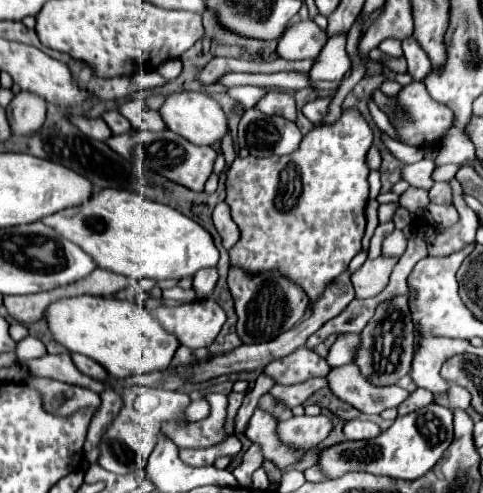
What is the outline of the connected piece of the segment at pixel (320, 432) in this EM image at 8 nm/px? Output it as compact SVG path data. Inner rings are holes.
M299 415L279 423L279 439L297 449L317 447L333 429L333 421L327 415Z

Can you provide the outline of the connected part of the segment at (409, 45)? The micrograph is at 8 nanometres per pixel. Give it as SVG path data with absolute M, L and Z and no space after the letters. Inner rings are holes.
M407 37L403 41L403 51L405 51L407 65L409 65L409 73L415 77L415 81L423 81L425 71L429 71L429 67L431 67L427 53L421 49L421 45L413 37Z

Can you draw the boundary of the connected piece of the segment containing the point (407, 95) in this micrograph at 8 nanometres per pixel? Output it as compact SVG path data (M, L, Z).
M423 83L405 85L397 95L393 95L393 99L399 103L399 111L391 113L389 121L395 127L399 141L405 145L411 145L411 147L439 147L445 133L453 125L453 111L447 105L437 103L427 93Z

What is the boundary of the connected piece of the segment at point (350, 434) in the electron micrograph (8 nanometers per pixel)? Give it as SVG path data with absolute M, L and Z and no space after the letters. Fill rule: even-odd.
M351 419L343 425L343 433L345 433L347 439L371 439L373 435L379 435L381 429L373 421Z

